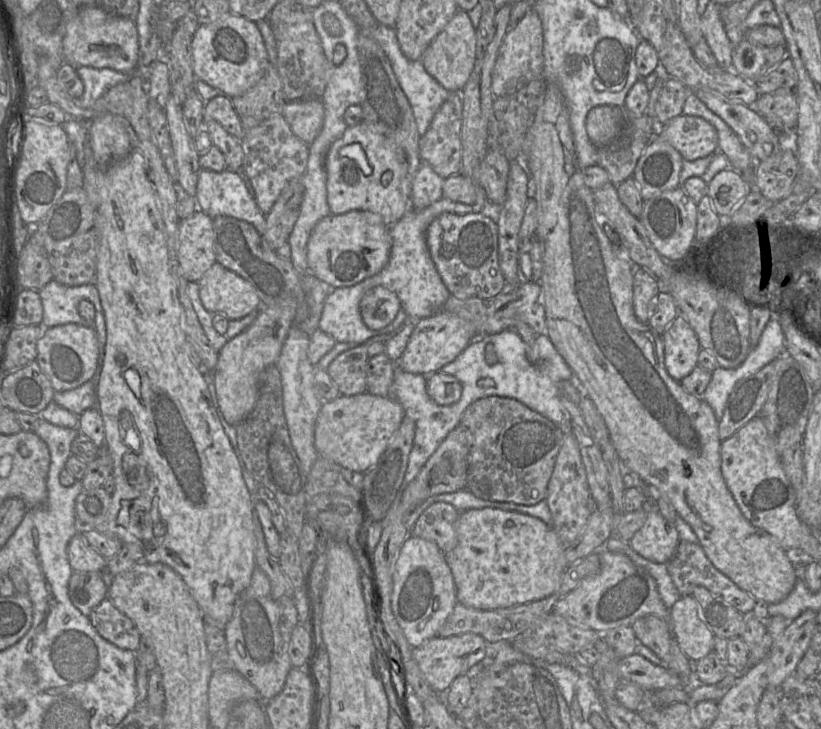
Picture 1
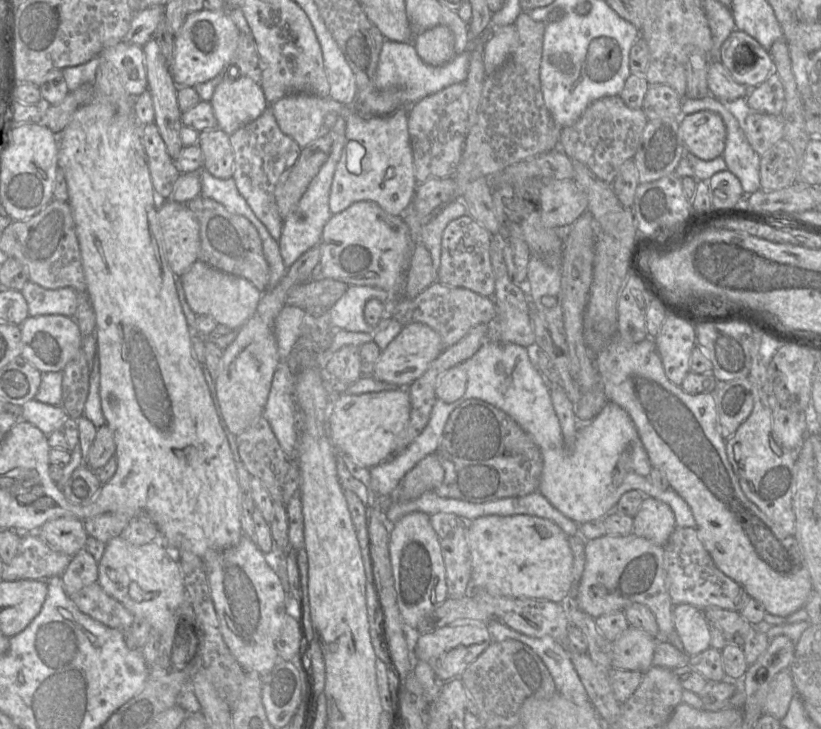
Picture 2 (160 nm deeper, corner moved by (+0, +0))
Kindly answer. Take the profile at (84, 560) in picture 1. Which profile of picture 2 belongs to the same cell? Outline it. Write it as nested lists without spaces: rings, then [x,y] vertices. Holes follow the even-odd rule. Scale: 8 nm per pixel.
[[[63,517],[47,521],[37,533],[53,550],[70,557],[86,548],[88,534],[83,521],[75,518]]]

